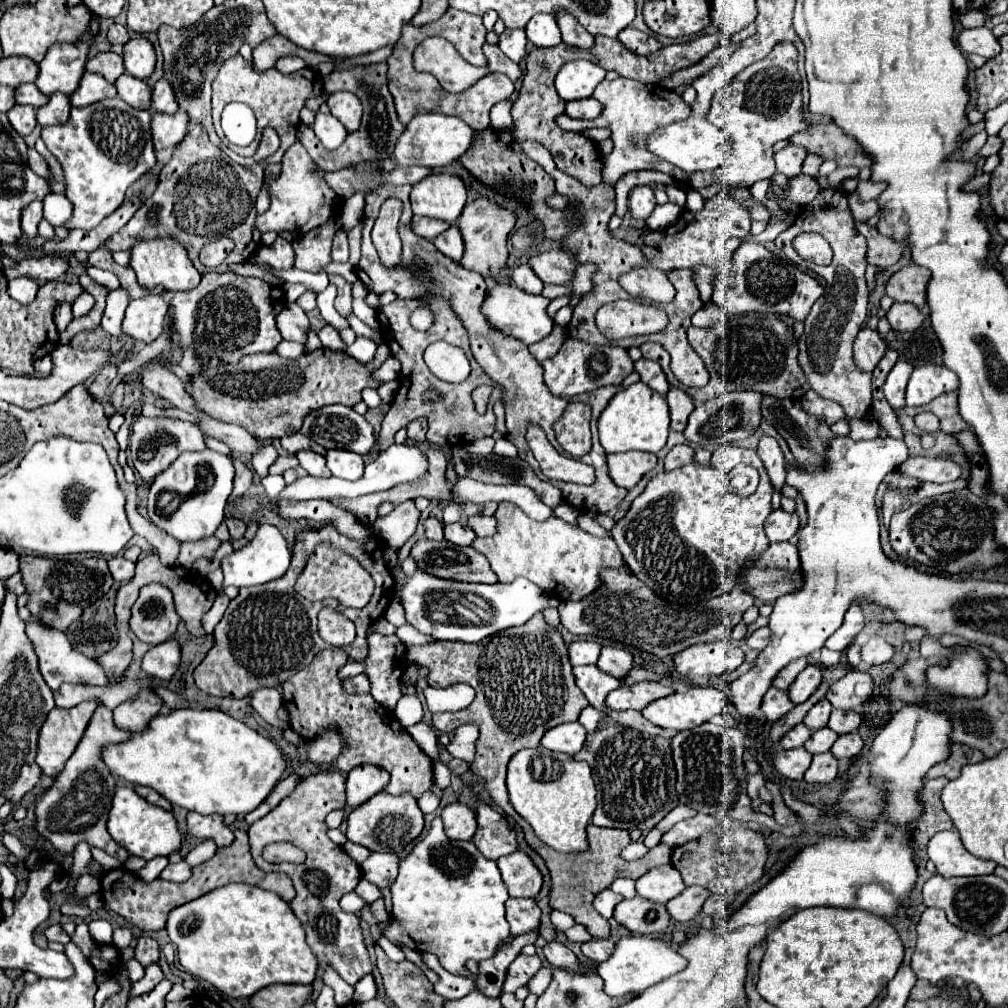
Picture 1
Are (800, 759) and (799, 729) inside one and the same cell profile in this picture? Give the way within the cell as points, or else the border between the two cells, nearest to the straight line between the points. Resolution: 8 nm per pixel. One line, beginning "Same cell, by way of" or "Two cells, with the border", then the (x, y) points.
Two cells, with the border (778, 748), (784, 750), (791, 750), (794, 748), (803, 747)

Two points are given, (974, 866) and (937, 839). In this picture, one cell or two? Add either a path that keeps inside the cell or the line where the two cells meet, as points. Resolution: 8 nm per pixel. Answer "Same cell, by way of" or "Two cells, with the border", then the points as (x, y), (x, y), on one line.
Same cell, by way of (967, 862)

